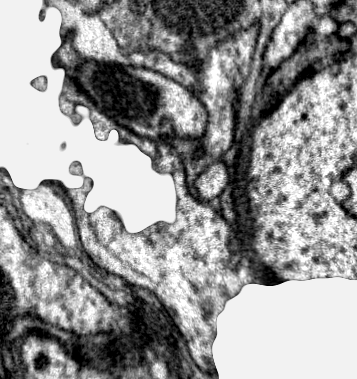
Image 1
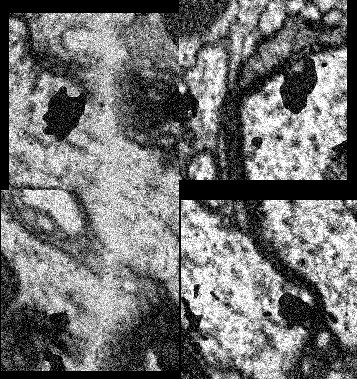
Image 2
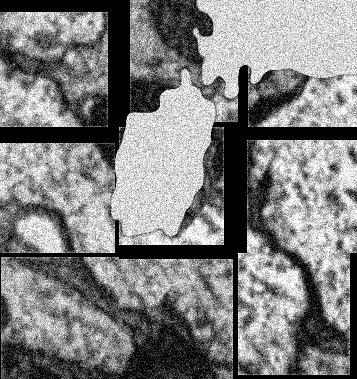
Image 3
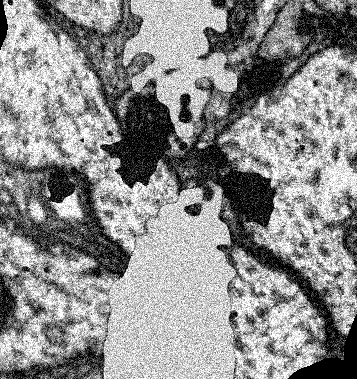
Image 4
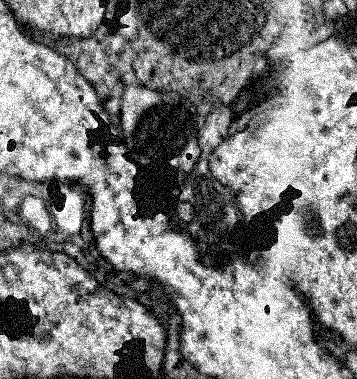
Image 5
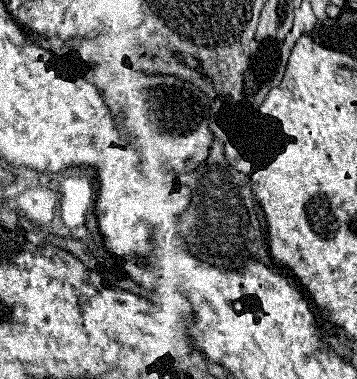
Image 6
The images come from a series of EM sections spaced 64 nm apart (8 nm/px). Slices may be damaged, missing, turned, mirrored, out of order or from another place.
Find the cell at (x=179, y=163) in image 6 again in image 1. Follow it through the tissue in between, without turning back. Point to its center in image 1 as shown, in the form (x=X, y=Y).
(x=147, y=104)

